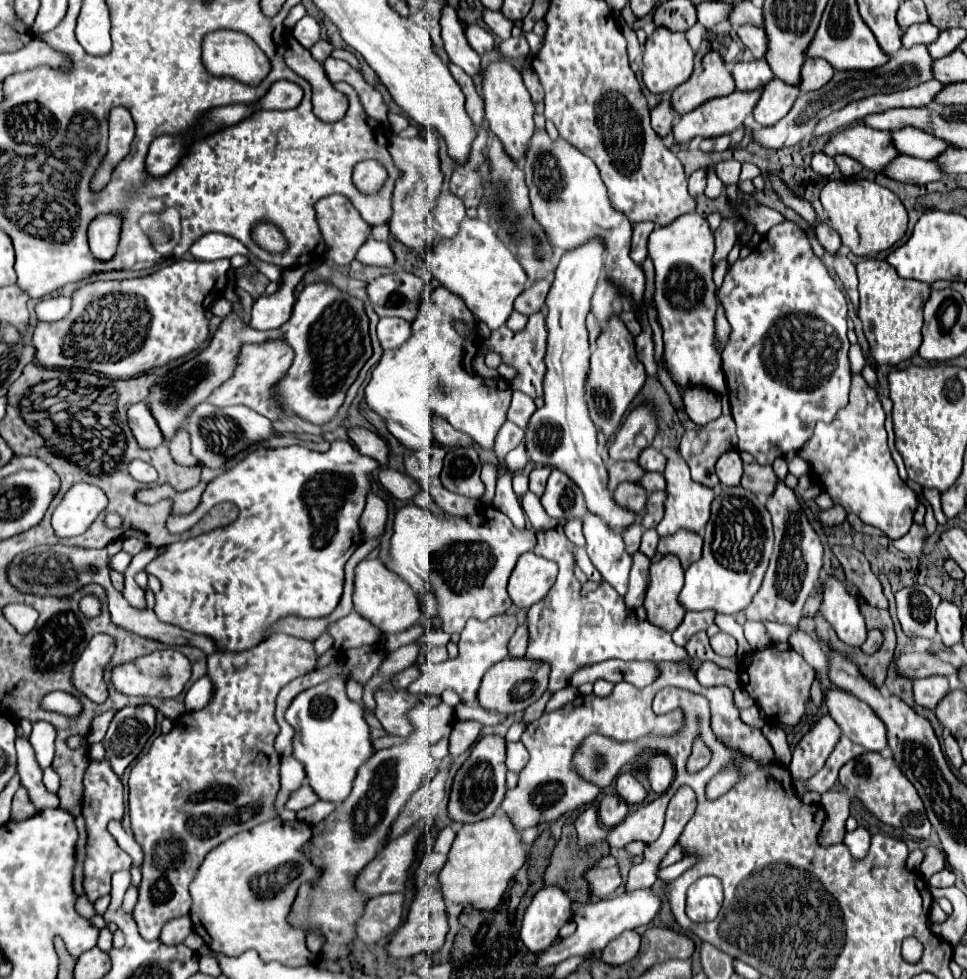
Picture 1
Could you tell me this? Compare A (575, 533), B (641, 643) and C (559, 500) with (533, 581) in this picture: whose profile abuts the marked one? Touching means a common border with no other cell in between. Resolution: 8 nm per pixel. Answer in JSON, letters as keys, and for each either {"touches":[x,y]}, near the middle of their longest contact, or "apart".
{"A":"apart","B":{"touches":[555,577]},"C":"apart"}

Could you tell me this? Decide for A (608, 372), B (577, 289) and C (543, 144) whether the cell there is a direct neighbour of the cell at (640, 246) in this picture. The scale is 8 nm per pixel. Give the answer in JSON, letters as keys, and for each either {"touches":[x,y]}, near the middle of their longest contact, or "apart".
{"A":"apart","B":"apart","C":{"touches":[630,248]}}

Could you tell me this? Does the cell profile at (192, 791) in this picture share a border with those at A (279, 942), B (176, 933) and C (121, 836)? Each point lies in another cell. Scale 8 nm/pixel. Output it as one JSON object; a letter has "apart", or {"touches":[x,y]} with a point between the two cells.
{"A":{"touches":[214,848]},"B":{"touches":[170,920]},"C":{"touches":[138,847]}}

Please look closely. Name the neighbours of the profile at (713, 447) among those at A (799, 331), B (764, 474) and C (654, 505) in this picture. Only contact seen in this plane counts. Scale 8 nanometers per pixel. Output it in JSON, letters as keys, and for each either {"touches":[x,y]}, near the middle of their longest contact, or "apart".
{"A":{"touches":[736,430]},"B":"apart","C":"apart"}

